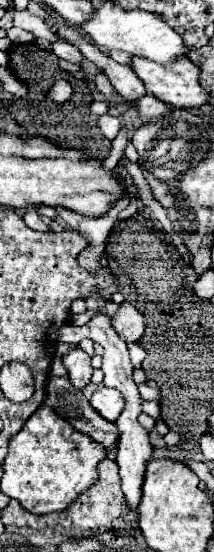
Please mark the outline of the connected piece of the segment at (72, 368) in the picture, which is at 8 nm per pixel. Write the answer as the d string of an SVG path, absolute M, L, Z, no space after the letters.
M73 348L63 356L63 364L67 368L71 384L77 386L77 390L83 390L83 386L89 384L91 374L93 374L93 366L91 366L89 354L83 352L81 348Z

